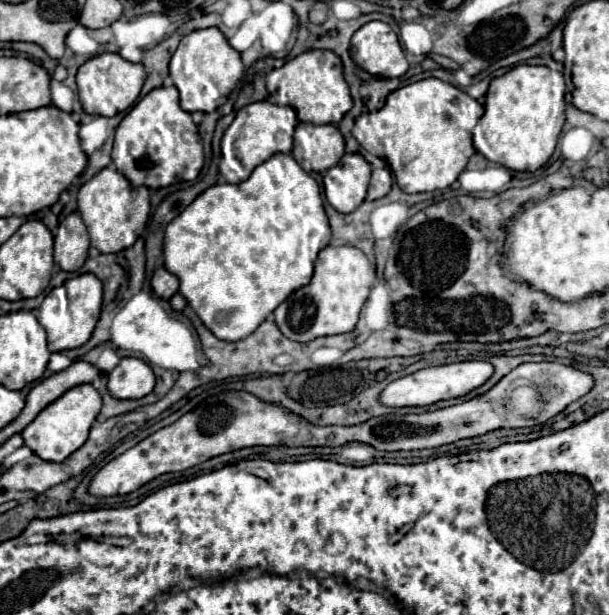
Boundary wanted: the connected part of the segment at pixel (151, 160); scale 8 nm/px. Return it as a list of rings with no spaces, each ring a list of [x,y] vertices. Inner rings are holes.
[[[173,85],[153,89],[123,117],[114,136],[113,163],[115,163],[115,169],[123,173],[135,187],[145,185],[149,189],[159,189],[159,187],[169,187],[173,183],[195,181],[198,178],[205,163],[203,143],[201,143],[197,125],[191,119],[191,113],[179,107],[179,91]]]

